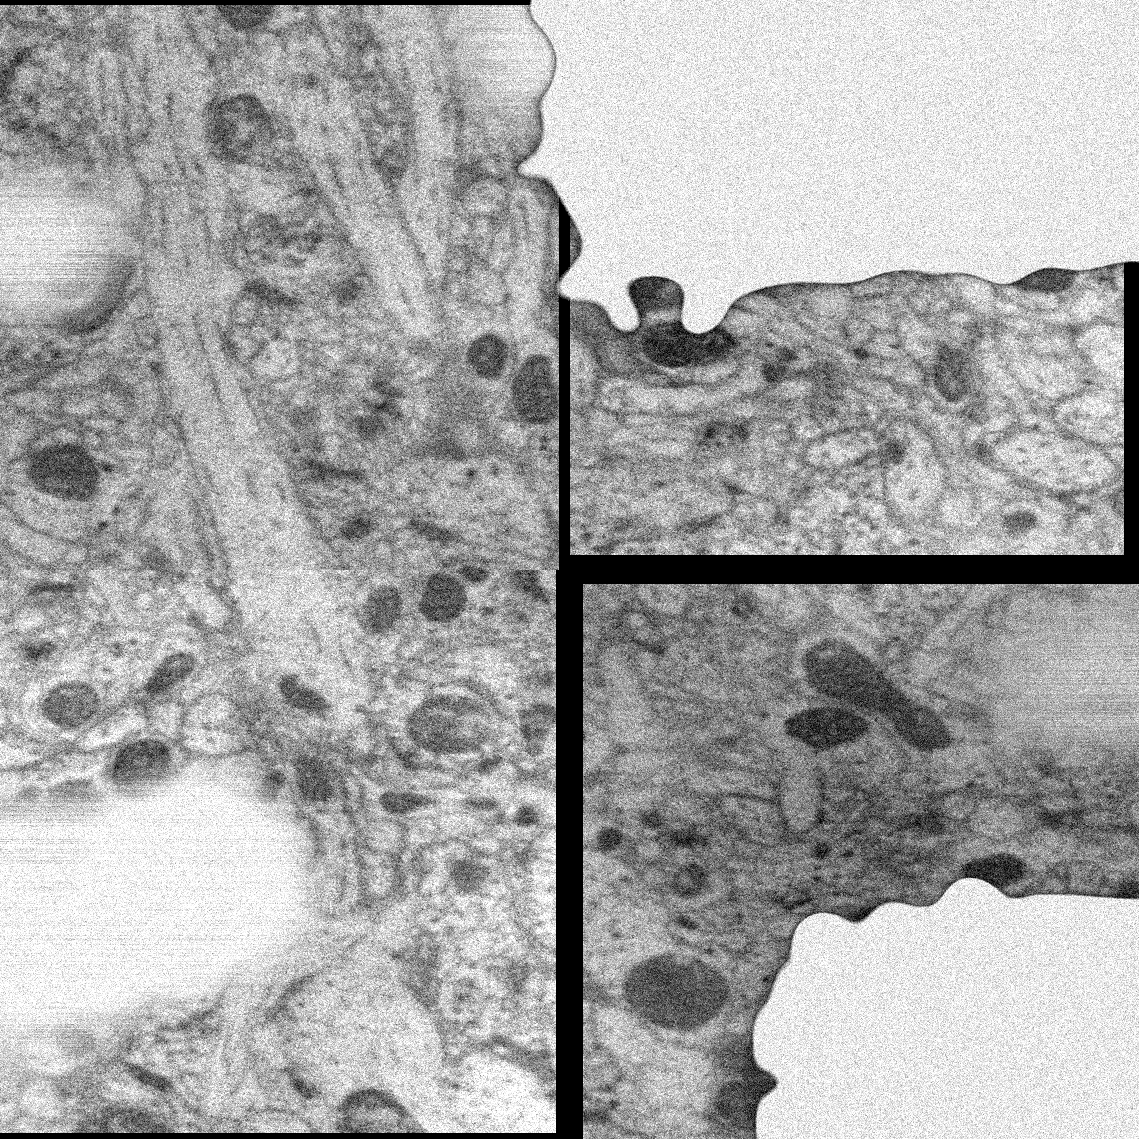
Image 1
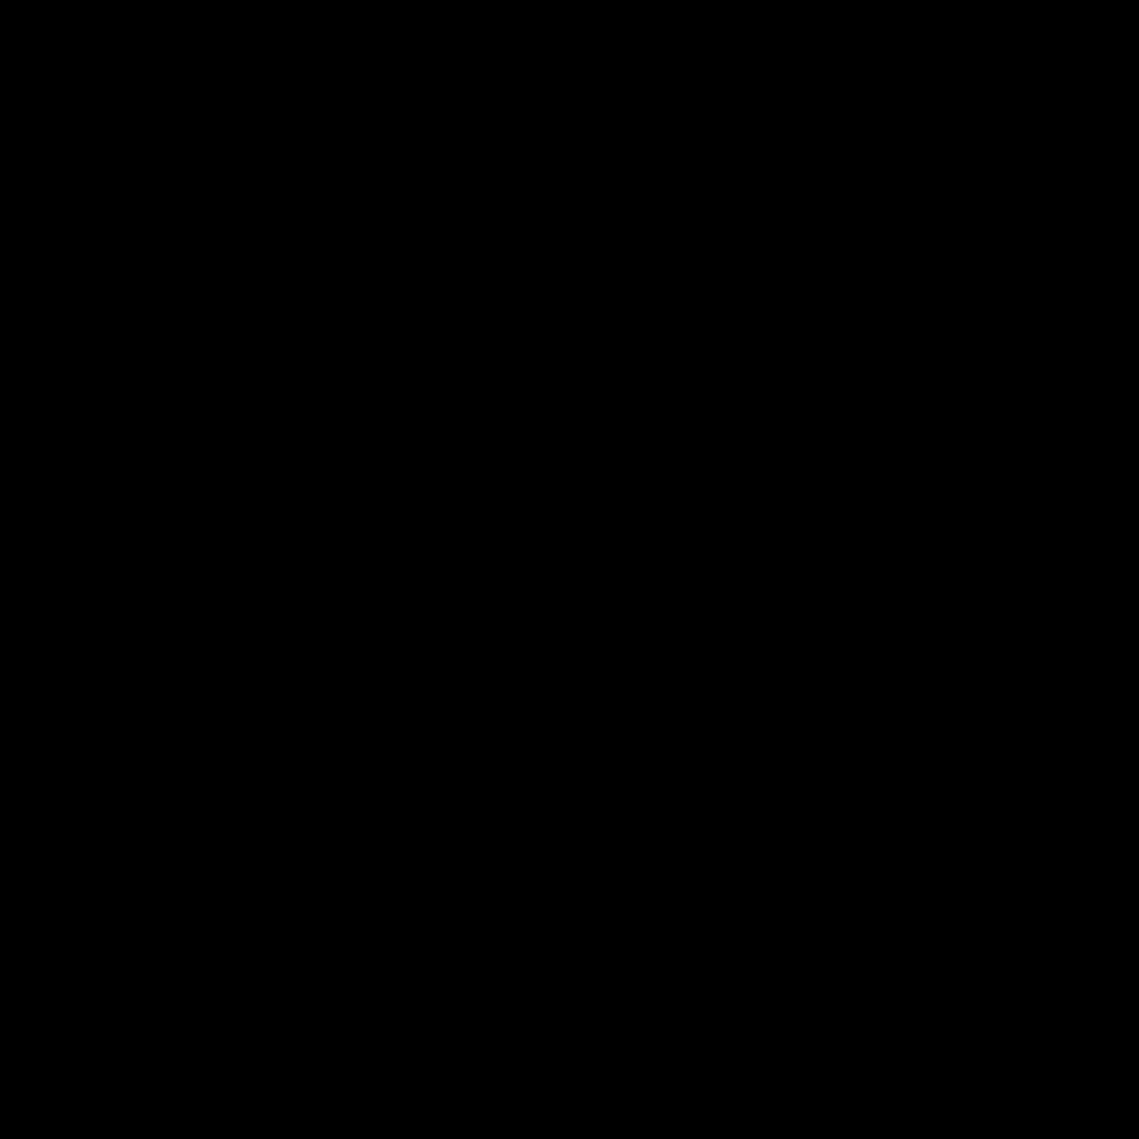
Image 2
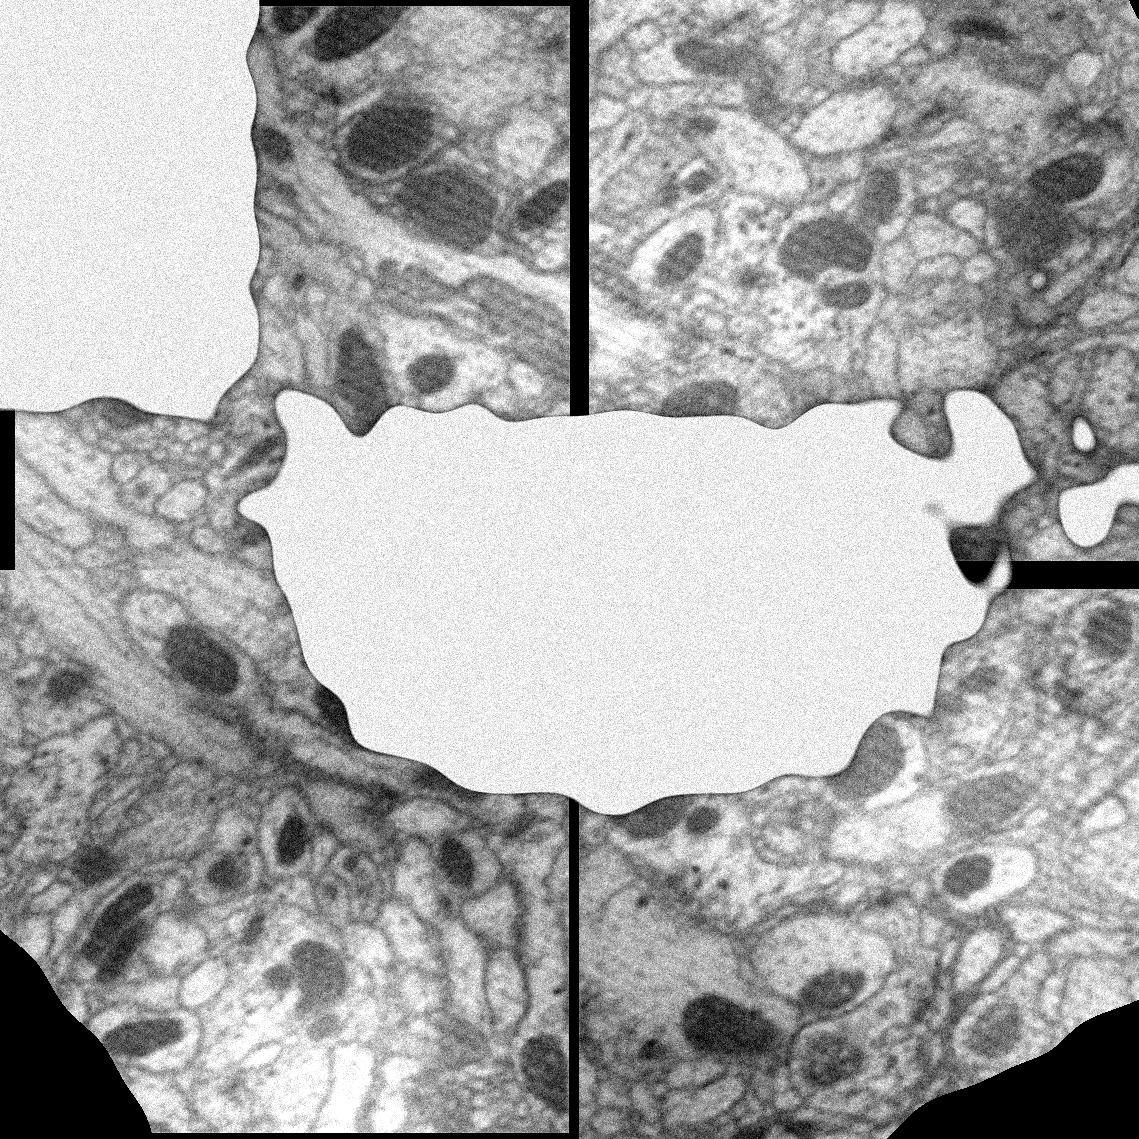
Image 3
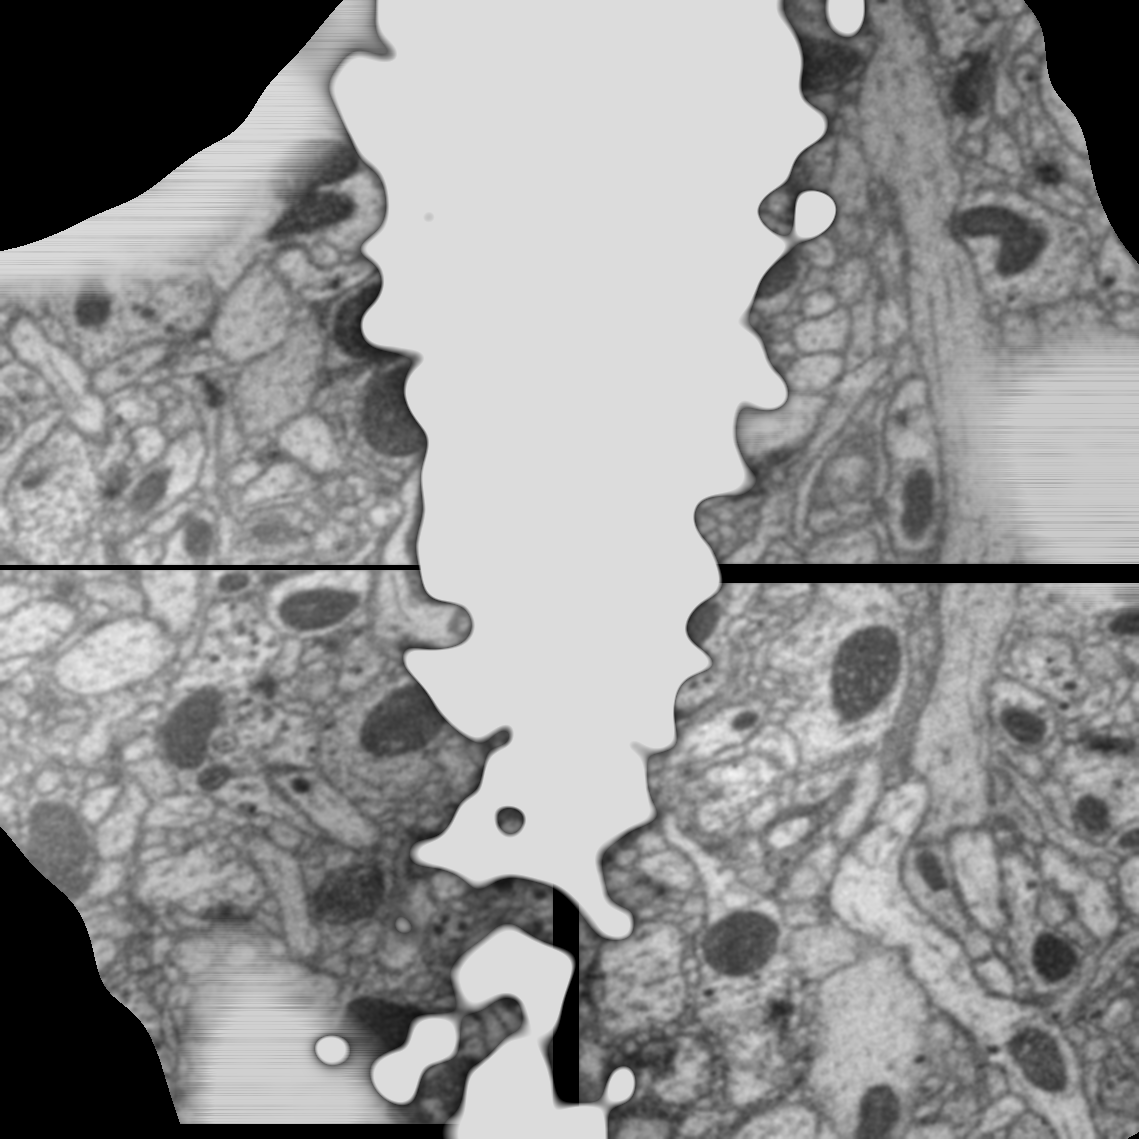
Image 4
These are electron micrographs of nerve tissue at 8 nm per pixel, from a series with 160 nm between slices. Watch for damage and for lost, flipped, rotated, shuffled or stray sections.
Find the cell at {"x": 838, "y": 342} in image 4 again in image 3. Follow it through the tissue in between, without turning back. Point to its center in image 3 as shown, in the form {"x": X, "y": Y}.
{"x": 142, "y": 493}

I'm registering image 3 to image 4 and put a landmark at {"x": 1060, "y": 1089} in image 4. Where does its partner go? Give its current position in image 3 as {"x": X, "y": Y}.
{"x": 555, "y": 1114}

